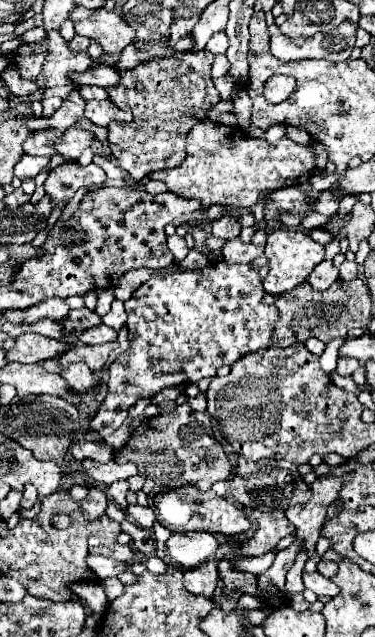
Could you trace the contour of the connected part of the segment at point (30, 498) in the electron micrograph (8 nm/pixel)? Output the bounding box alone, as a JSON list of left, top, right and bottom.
[21,485,37,509]

